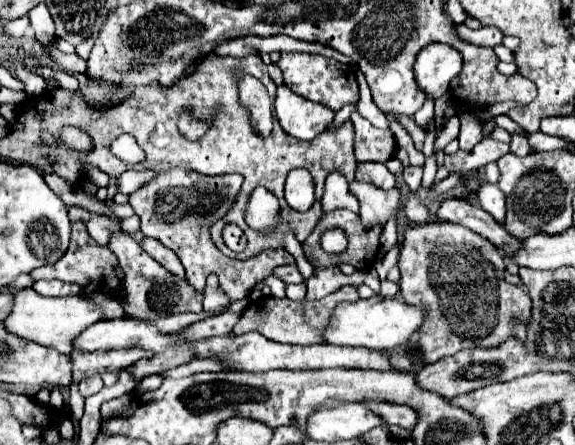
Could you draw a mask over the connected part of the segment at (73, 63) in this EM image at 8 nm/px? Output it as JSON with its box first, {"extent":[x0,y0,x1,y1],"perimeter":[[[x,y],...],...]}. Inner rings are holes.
{"extent":[50,44,88,72],"perimeter":[[[50,44],[50,52],[52,52],[52,56],[54,56],[54,60],[58,62],[58,64],[62,64],[66,70],[72,70],[72,72],[86,72],[86,68],[88,68],[88,62],[82,58],[82,56],[78,56],[76,52],[72,52],[72,54],[66,54],[66,56],[60,56],[60,50],[56,50],[52,44]]]}

